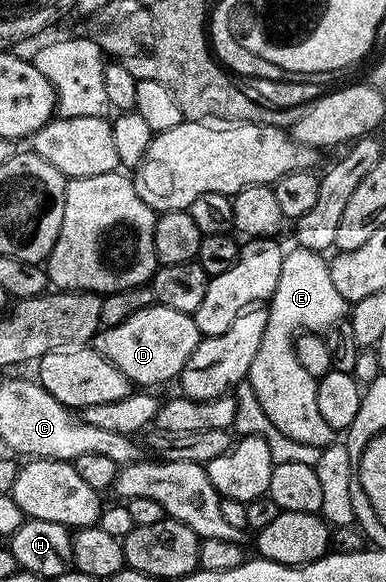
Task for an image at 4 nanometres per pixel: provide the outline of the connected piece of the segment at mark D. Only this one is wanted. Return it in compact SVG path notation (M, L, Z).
M155 302L144 310L136 310L132 318L124 318L120 326L102 328L95 334L92 346L104 358L108 358L108 362L112 362L112 366L116 366L116 370L120 370L120 374L124 374L124 378L128 378L131 385L154 386L150 384L166 384L173 376L174 379L181 377L182 368L188 362L188 358L192 358L192 350L196 350L196 346L203 339L191 313L168 310L168 306Z

